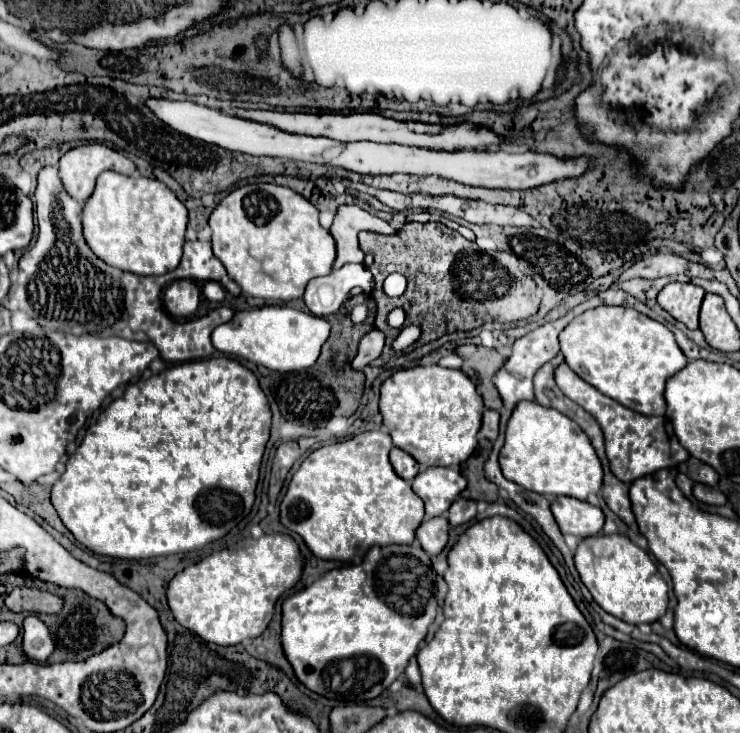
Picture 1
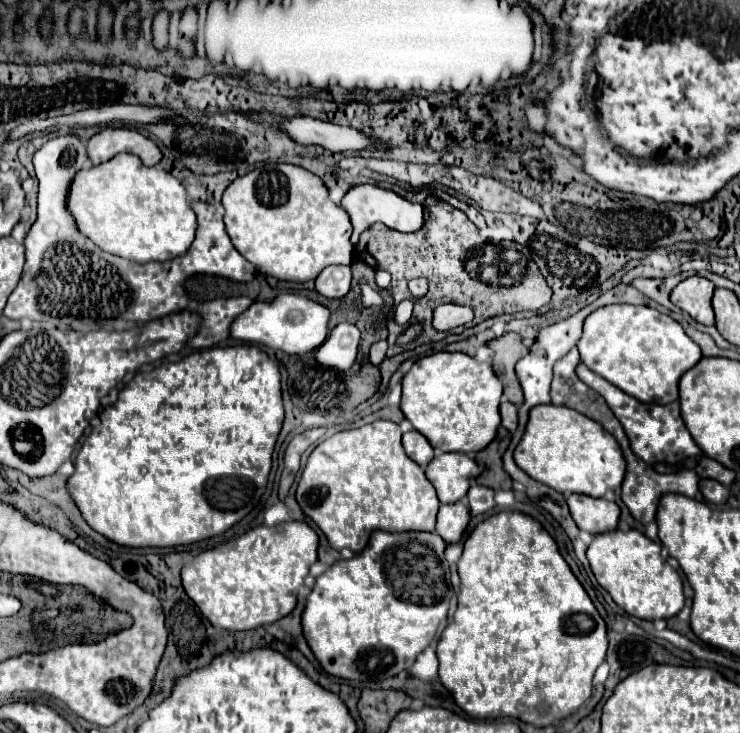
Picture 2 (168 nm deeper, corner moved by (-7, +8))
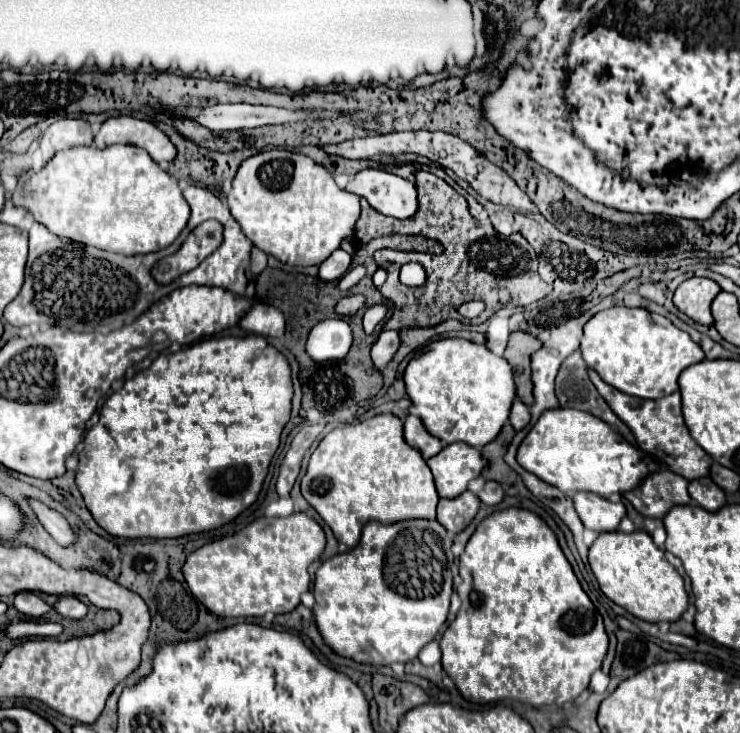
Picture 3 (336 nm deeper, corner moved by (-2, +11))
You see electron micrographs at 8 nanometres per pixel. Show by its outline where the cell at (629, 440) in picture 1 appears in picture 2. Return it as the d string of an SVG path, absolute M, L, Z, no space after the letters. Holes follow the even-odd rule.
M585 364L577 366L577 376L591 388L595 388L605 402L609 404L611 412L617 416L617 420L621 422L621 426L625 428L629 442L631 442L631 450L641 458L647 460L649 466L655 466L663 460L667 460L669 452L673 456L685 456L685 458L693 458L701 454L701 448L695 444L695 440L691 438L689 430L685 428L685 422L681 418L679 412L679 402L671 402L671 404L643 404L635 398L631 398L629 394L625 394L623 390L619 390L617 386L609 384L605 378L599 378L595 372L591 372Z

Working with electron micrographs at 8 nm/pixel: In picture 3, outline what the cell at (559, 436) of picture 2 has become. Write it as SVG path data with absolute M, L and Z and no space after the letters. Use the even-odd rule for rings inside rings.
M548 409L542 413L520 443L516 461L526 471L564 493L590 491L600 497L626 493L640 485L640 479L646 477L646 473L658 469L650 455L634 449L610 425L594 415L574 409Z

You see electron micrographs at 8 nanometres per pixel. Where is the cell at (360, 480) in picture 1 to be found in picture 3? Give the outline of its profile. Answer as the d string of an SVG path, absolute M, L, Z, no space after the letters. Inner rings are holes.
M376 415L362 423L348 423L330 431L310 457L306 475L300 483L302 497L318 511L324 523L332 529L338 543L354 547L360 541L362 527L368 521L392 525L408 519L436 519L438 493L432 481L432 473L426 467L422 455L408 447L402 437L402 421L396 415Z

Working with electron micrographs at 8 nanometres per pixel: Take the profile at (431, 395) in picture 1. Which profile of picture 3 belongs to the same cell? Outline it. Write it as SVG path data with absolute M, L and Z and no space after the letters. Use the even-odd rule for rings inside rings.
M466 339L436 341L426 353L412 357L404 371L404 383L426 431L444 445L462 441L482 449L500 433L516 399L512 369L506 359Z

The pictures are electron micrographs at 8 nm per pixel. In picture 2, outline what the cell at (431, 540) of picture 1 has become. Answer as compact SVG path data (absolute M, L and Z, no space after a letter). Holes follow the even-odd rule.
M465 502L443 504L437 514L437 534L445 542L459 542L469 524L469 508Z

